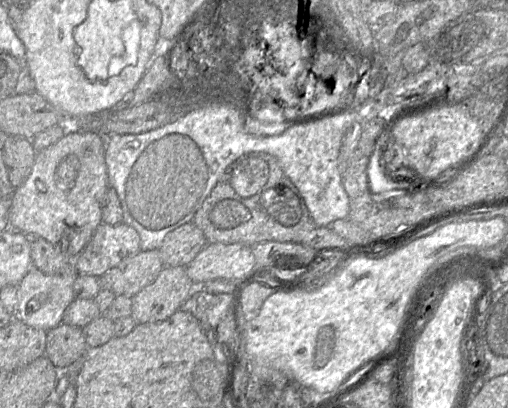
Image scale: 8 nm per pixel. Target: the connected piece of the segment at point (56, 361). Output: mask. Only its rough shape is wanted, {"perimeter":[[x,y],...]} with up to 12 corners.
{"perimeter":[[80,327],[47,332],[45,355],[60,371],[84,356]]}

